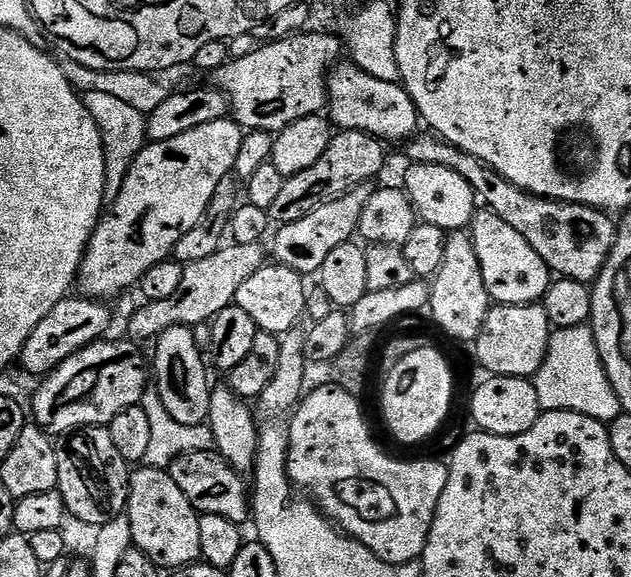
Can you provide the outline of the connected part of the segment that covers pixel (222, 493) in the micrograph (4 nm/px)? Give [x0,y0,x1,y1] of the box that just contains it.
[169,451,252,525]

